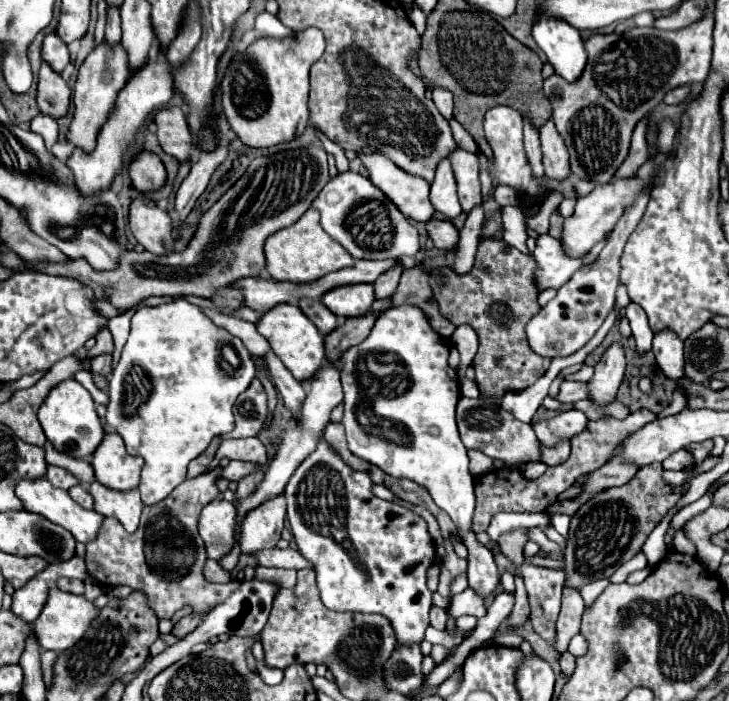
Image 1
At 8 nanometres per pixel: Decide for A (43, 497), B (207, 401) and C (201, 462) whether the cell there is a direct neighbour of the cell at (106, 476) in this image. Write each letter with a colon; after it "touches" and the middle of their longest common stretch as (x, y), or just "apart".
A: apart
B: touches (132, 454)
C: apart

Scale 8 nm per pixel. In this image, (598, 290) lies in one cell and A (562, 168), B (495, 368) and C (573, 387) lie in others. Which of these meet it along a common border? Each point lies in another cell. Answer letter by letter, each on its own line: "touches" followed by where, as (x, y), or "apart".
A: apart
B: touches (528, 341)
C: apart

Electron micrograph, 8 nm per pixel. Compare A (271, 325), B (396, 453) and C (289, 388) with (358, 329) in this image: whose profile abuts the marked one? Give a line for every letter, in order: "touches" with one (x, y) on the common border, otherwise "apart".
A: touches (324, 349)
B: touches (362, 341)
C: apart

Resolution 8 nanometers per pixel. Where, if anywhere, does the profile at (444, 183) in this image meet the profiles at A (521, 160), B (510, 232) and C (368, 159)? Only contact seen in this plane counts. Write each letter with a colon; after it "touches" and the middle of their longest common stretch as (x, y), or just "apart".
A: apart
B: apart
C: touches (430, 199)

